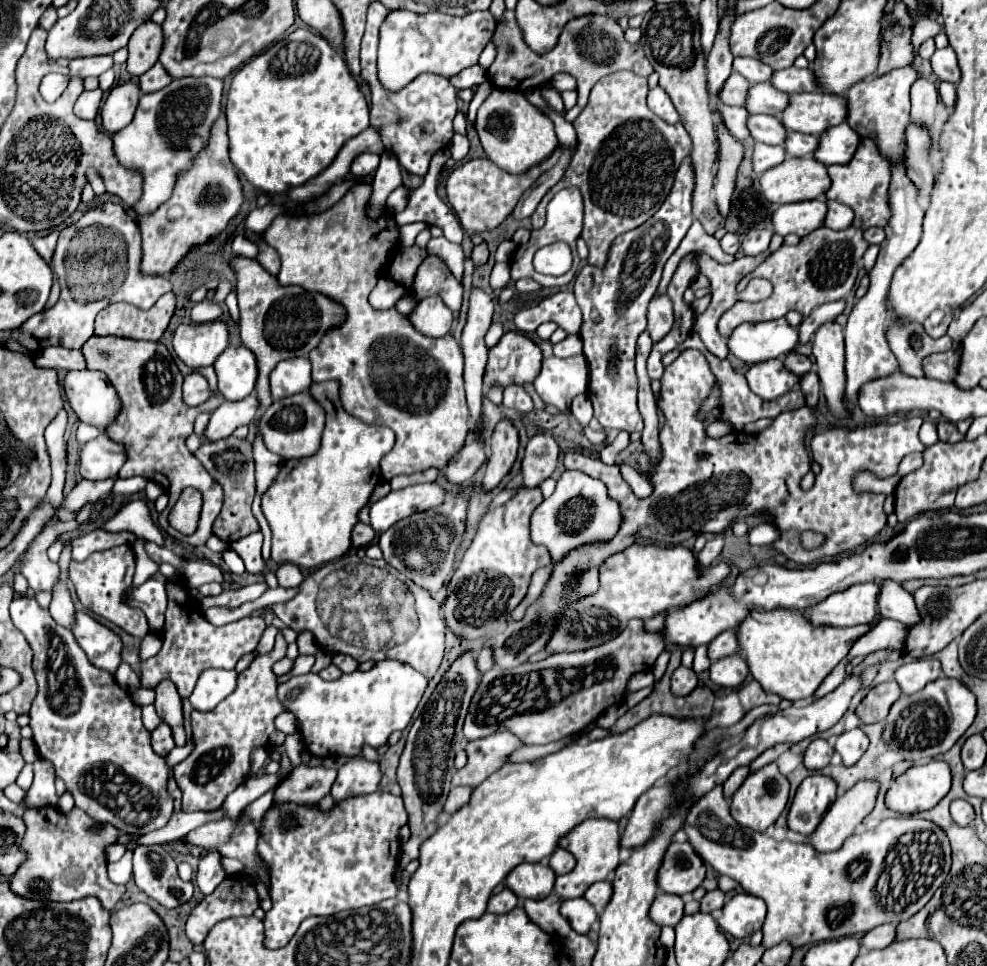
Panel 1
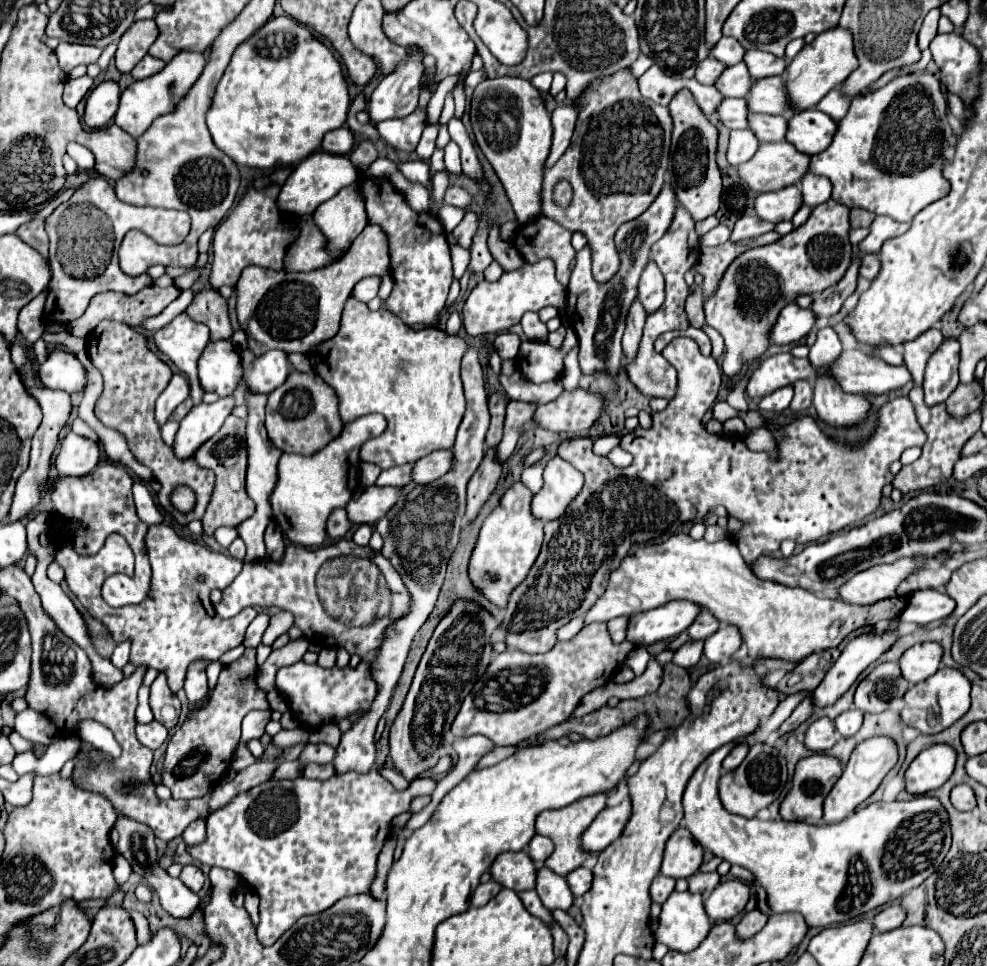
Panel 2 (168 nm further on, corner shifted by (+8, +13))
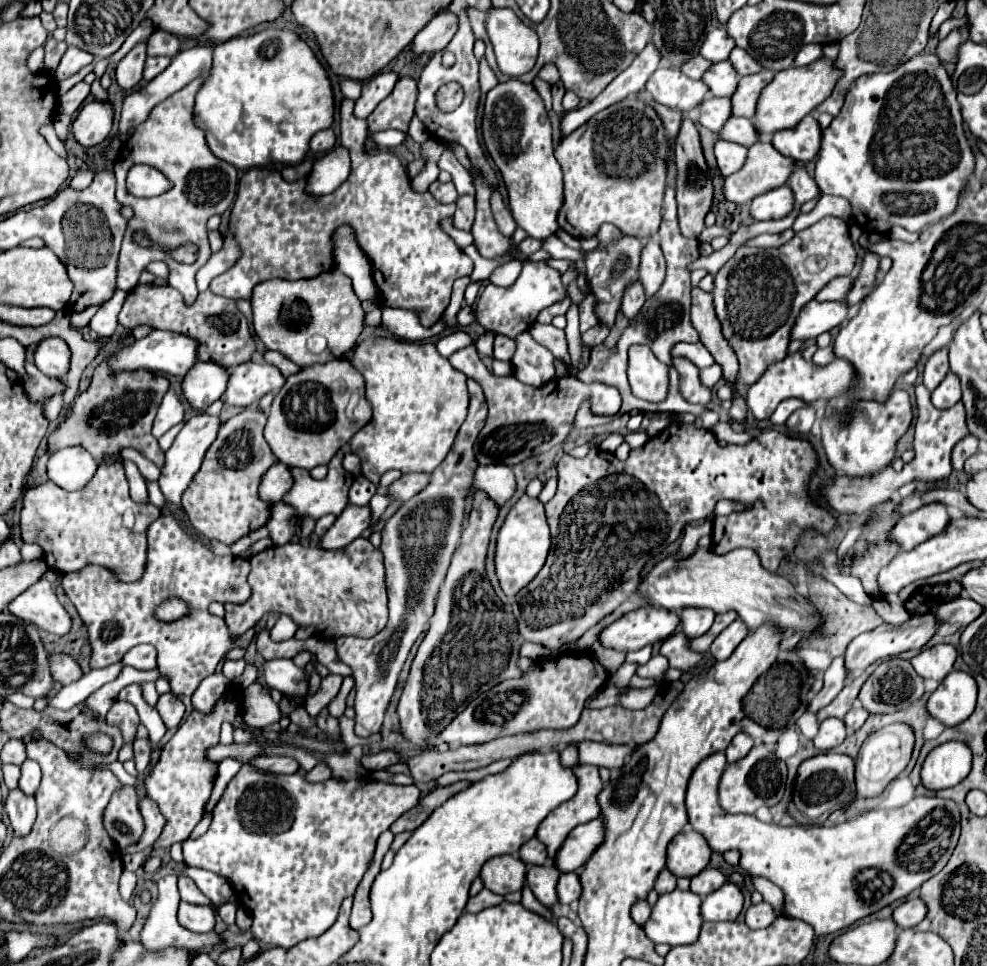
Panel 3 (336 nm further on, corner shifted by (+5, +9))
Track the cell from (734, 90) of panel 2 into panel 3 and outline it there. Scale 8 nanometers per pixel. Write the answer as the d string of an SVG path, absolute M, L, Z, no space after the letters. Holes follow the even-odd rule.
M723 60L723 62L713 62L701 80L707 84L713 96L731 96L731 92L735 92L735 82L739 82L739 76L735 76L731 64Z

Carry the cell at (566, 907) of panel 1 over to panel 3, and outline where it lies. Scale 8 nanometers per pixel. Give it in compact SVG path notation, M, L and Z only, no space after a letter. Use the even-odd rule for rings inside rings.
M549 862L541 866L531 866L531 870L527 872L527 884L543 906L557 904L555 900L555 880L557 878L559 878L559 870Z

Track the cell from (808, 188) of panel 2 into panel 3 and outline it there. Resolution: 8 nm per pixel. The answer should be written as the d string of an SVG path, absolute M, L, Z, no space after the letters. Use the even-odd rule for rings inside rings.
M803 168L793 170L793 174L787 180L787 186L793 190L797 204L803 204L819 194L819 188L815 188L815 180L811 180L811 176Z

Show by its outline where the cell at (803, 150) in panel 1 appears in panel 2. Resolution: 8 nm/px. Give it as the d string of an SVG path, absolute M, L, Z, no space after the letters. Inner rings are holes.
M752 114L750 130L756 132L760 142L780 142L786 138L788 118L786 116L770 116L770 114Z

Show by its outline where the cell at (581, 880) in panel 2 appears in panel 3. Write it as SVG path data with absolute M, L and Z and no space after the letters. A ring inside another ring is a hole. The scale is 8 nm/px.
M575 872L571 874L561 874L557 880L557 900L559 904L571 904L579 898L579 878Z

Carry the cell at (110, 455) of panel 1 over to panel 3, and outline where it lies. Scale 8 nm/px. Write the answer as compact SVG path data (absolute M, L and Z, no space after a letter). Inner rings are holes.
M63 448L49 456L47 476L65 490L79 490L91 480L97 466L99 464L87 450Z

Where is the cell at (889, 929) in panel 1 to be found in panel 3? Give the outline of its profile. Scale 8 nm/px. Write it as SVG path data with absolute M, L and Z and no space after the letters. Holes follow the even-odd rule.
M911 898L895 908L893 920L897 922L899 928L913 928L925 918L925 914L927 914L927 904L921 898Z

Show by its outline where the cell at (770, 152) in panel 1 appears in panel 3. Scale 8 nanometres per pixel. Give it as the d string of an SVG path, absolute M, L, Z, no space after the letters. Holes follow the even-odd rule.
M717 140L715 142L715 158L717 158L717 168L719 168L721 176L727 178L745 164L747 148L741 144L731 144L727 140L725 142Z

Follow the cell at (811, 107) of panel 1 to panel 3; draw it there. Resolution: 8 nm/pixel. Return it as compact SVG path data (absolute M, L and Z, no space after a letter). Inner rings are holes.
M767 70L739 78L737 90L731 96L733 116L751 118L755 112L755 100L759 98L759 92L763 90L763 86L771 82L771 78L773 78L773 72L767 72Z

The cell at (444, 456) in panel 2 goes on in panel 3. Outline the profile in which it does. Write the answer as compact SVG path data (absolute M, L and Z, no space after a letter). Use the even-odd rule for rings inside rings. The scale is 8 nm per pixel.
M403 474L399 480L395 480L389 488L387 488L387 496L399 502L407 502L411 500L417 492L421 492L425 488L429 480L429 474Z

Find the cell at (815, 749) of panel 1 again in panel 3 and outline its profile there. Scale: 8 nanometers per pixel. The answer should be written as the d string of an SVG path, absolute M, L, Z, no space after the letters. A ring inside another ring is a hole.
M827 718L821 722L819 726L819 734L815 736L815 748L817 750L831 750L835 746L839 746L845 740L847 732L845 732L845 722L839 718Z

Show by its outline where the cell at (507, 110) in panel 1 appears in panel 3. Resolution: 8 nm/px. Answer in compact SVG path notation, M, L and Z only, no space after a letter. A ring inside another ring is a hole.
M515 78L497 84L487 94L481 130L485 146L503 174L515 222L531 238L551 238L559 230L557 214L563 204L563 172L553 156L551 122L535 86Z

